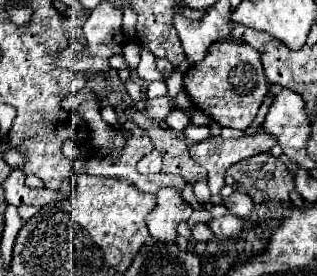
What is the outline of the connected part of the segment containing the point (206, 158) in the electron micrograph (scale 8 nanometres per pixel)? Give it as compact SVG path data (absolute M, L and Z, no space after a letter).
M263 127L247 135L243 133L239 139L221 139L221 137L211 137L207 141L195 143L191 147L191 157L207 169L209 173L209 189L213 195L219 195L223 189L223 177L227 167L239 163L245 157L269 151L277 141L273 135L265 135Z

